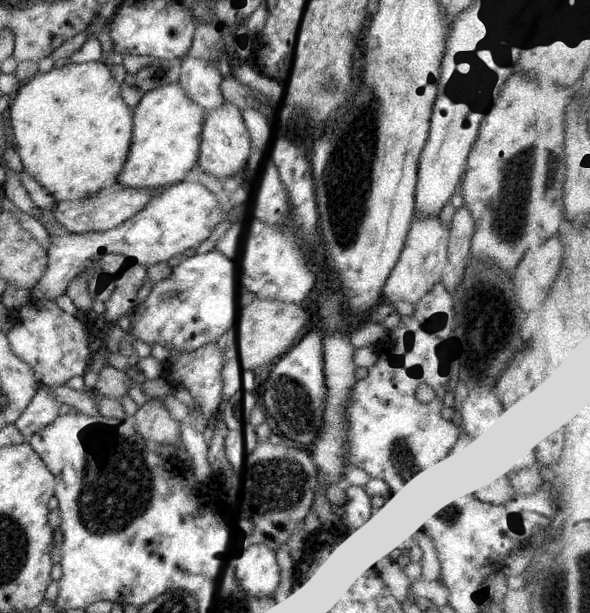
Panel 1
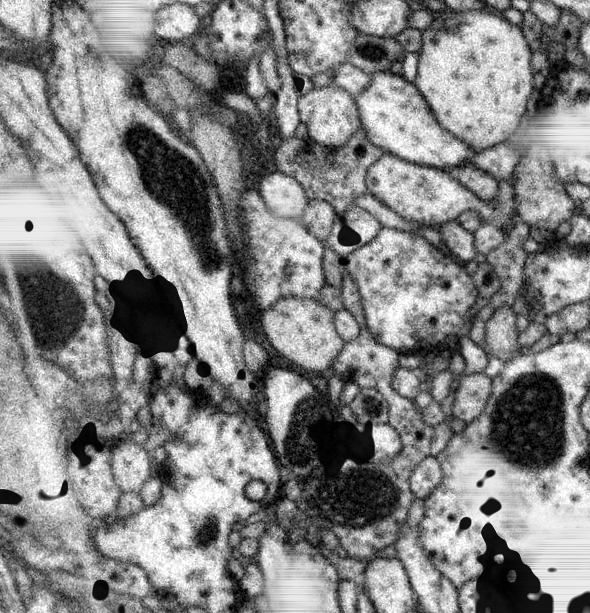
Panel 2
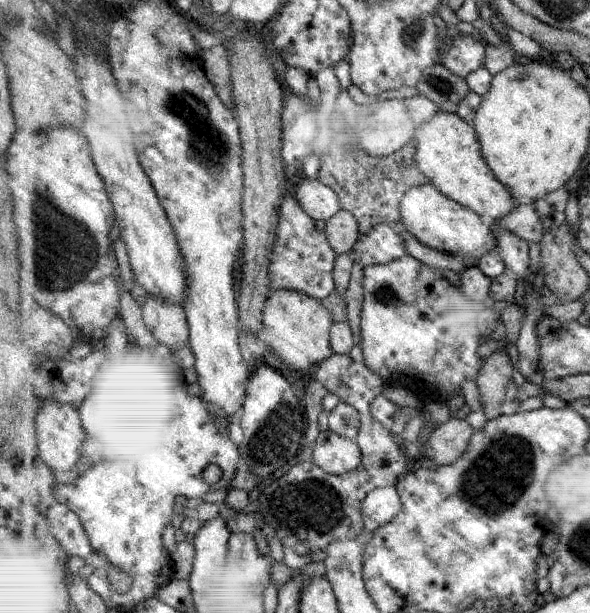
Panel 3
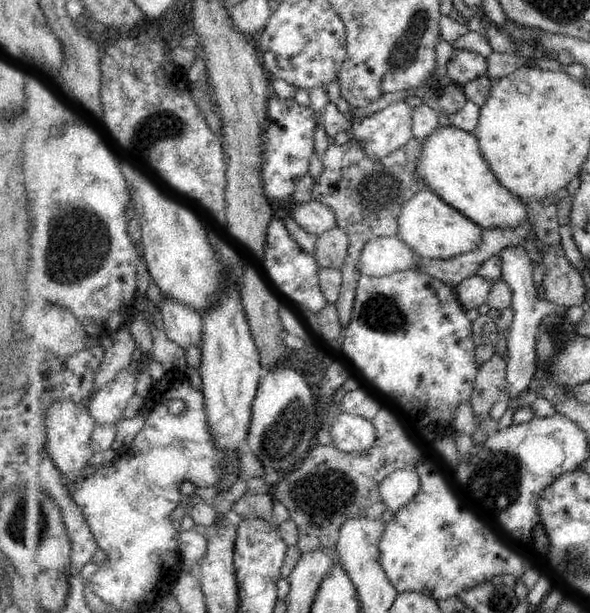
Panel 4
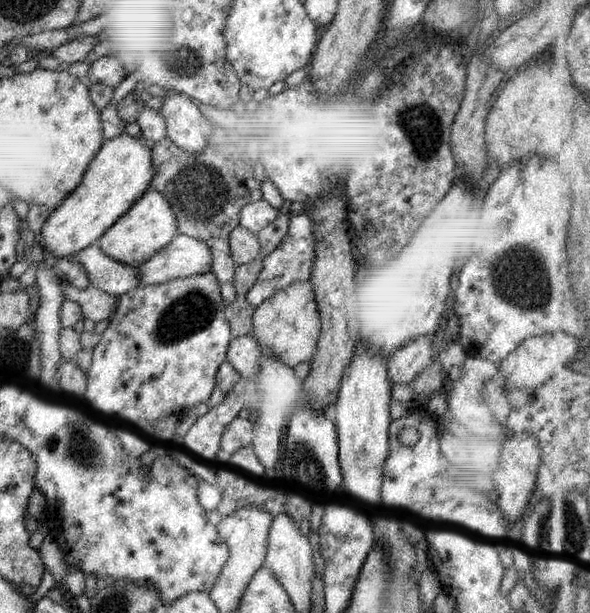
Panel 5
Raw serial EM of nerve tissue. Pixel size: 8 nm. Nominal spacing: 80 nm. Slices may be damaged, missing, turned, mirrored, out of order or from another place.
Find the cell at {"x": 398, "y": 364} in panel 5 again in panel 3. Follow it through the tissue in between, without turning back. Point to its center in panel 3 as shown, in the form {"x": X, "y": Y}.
{"x": 167, "y": 322}

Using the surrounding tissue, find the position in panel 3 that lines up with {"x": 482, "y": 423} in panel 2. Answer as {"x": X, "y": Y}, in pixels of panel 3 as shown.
{"x": 446, "y": 468}

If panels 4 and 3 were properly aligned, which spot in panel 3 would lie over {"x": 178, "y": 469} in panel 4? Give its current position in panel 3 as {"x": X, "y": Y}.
{"x": 171, "y": 477}

